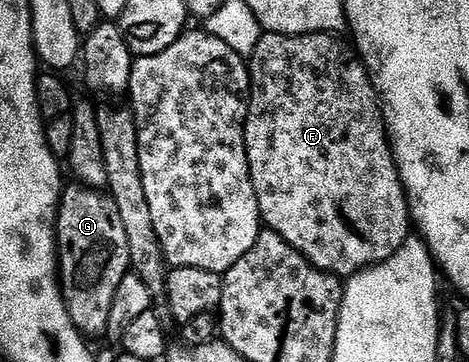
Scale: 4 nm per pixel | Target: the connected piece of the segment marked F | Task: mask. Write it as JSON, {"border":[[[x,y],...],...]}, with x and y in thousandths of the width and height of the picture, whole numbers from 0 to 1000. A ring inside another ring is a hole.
{"border":[[[670,88],[657,99],[554,97],[552,124],[531,157],[531,273],[527,326],[518,348],[527,456],[535,483],[535,511],[544,528],[544,555],[552,572],[554,610],[576,638],[588,641],[625,693],[650,710],[665,740],[721,768],[746,768],[759,751],[772,751],[776,740],[791,740],[797,729],[821,724],[866,669],[881,630],[876,588],[868,580],[868,541],[859,533],[851,464],[834,420],[800,246],[791,238],[791,218],[783,213],[774,169],[761,160],[759,146],[742,124],[740,133],[723,105],[693,88]]]}

